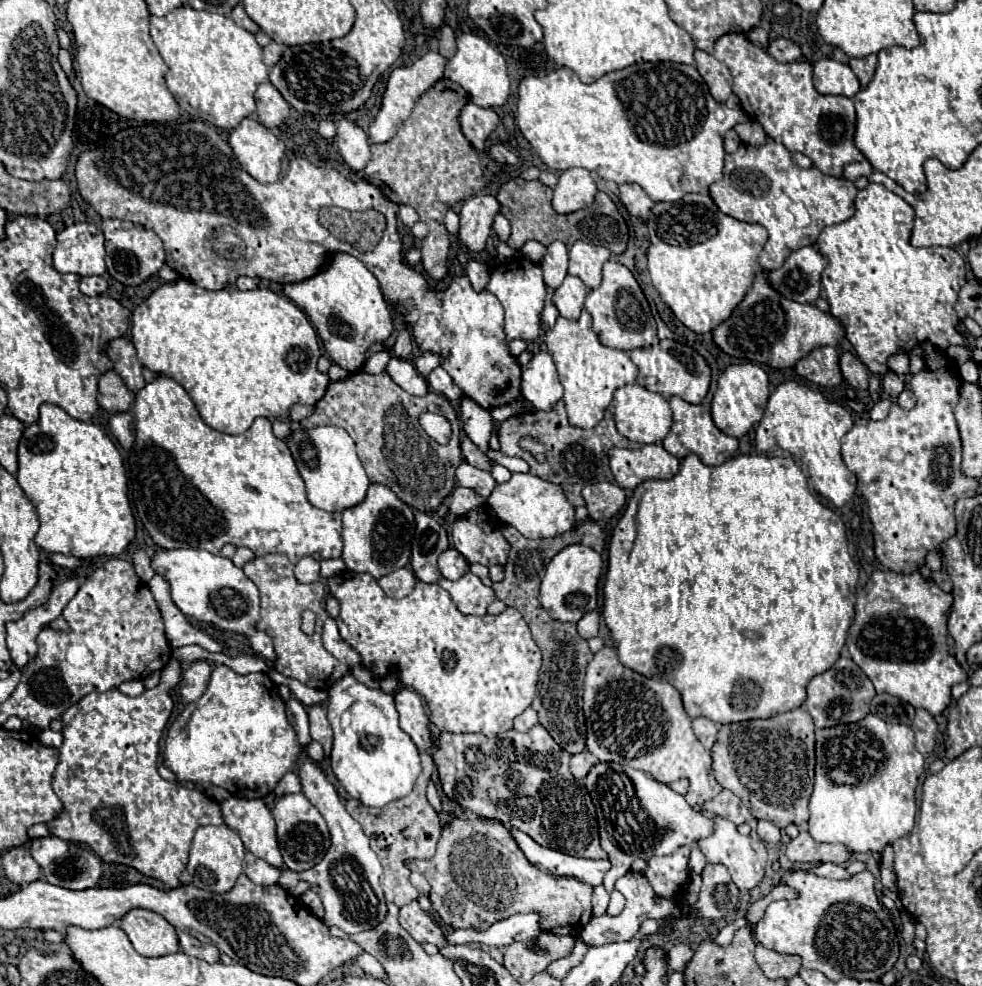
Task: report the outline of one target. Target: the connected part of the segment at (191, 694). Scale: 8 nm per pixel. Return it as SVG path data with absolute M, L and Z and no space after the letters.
M207 661L191 663L191 667L183 673L183 681L181 681L179 695L181 695L183 703L193 703L205 693L209 675L211 675L211 667Z

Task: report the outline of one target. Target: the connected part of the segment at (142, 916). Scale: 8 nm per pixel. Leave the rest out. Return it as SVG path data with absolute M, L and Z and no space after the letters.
M131 909L121 919L121 929L127 933L135 951L143 957L161 957L179 951L175 927L159 913Z

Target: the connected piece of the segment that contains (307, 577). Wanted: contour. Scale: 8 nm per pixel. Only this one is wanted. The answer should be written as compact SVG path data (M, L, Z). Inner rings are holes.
M303 557L295 565L295 579L299 583L315 583L319 579L319 561L313 557Z

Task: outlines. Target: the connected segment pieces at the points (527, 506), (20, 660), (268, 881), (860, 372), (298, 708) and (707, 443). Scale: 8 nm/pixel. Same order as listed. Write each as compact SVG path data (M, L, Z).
M513 473L511 481L501 483L493 489L487 503L503 523L515 527L527 539L555 537L575 525L575 509L565 499L563 489L531 473Z
M71 577L63 583L59 583L53 589L53 593L45 605L29 609L19 621L9 623L7 647L9 647L13 663L19 669L35 657L35 653L37 653L35 637L39 635L39 631L43 631L53 619L57 619L61 615L61 611L65 609L69 599L77 593L77 589L83 581L85 581L85 577Z
M251 851L245 853L245 863L243 863L243 873L257 885L275 885L279 881L281 871L271 867L267 861L255 857Z
M849 351L839 355L839 367L841 367L841 375L843 379L855 387L855 389L867 389L867 381L869 381L869 371L867 367Z
M291 697L287 701L287 719L289 723L293 725L293 729L297 731L297 737L299 737L299 743L301 747L309 745L311 743L311 737L309 737L309 719L307 719L307 709L301 705L301 701L297 701L295 697Z
M671 397L669 405L673 411L673 425L667 437L663 439L663 449L667 453L677 459L685 459L689 453L695 453L705 465L721 465L737 451L737 439L719 431L711 419L711 413L705 407L687 403L681 397Z

